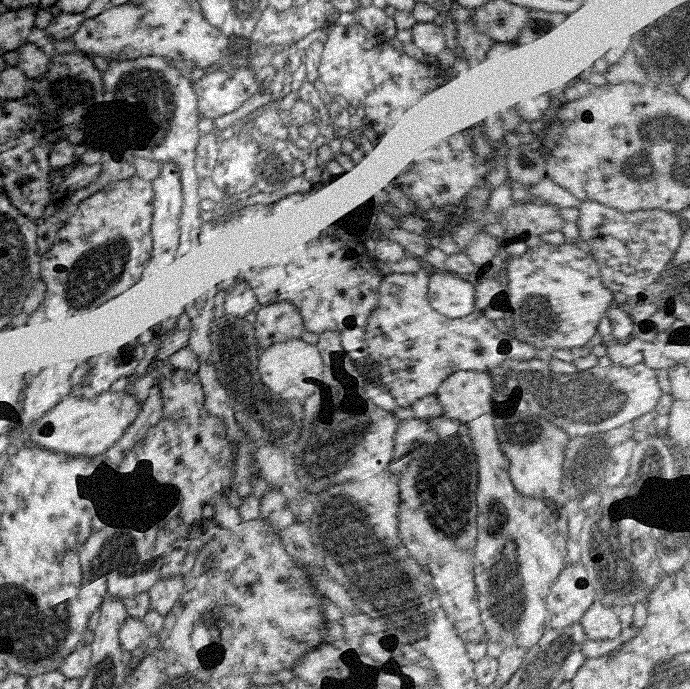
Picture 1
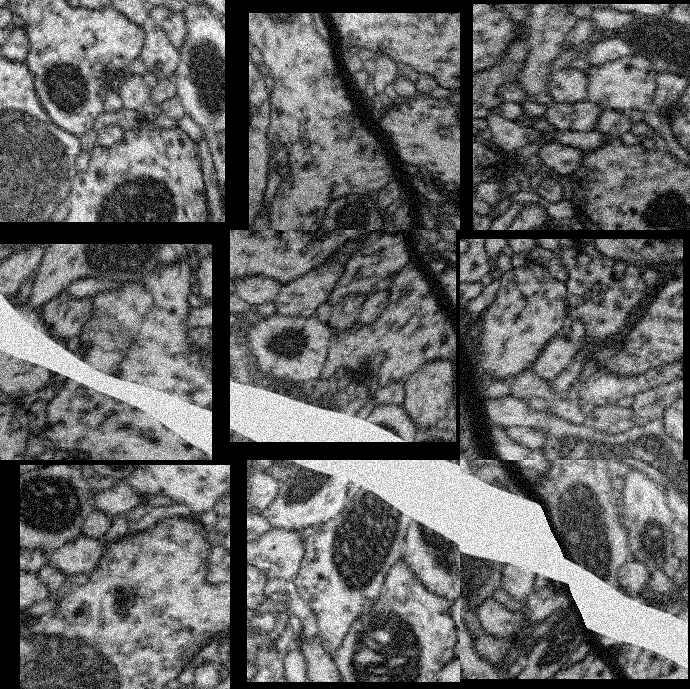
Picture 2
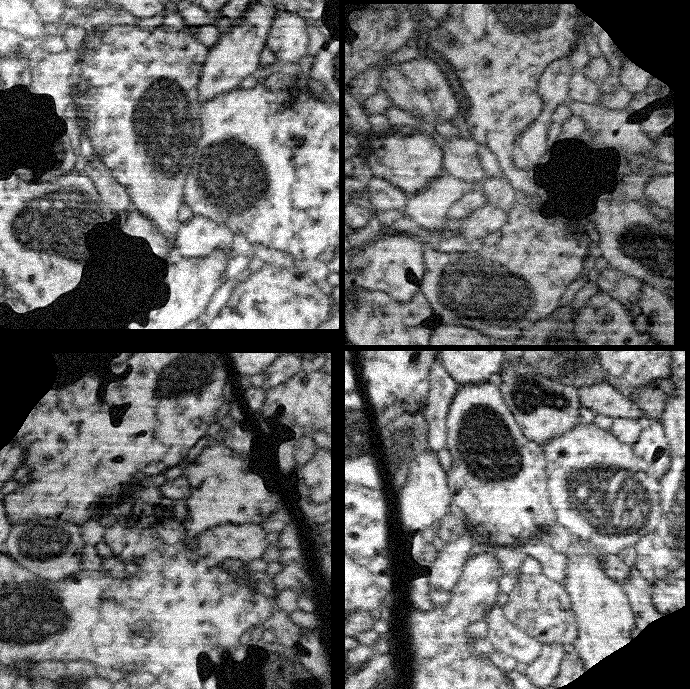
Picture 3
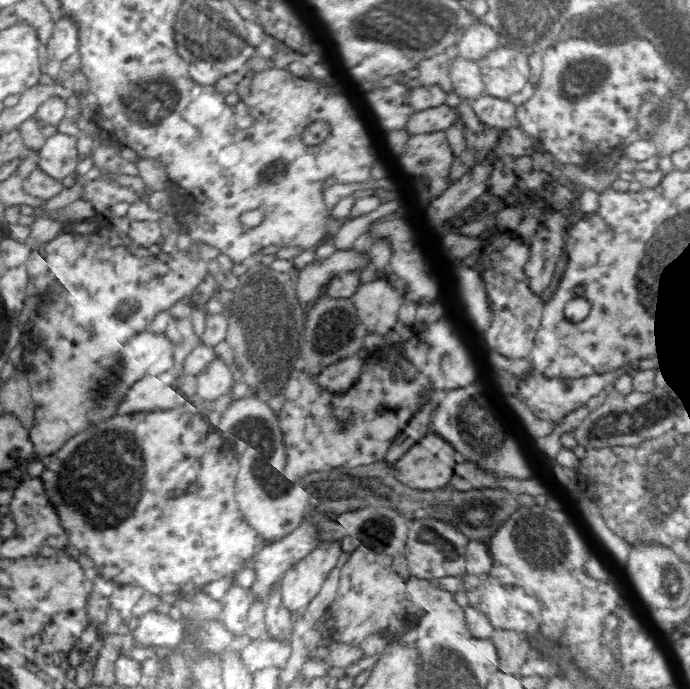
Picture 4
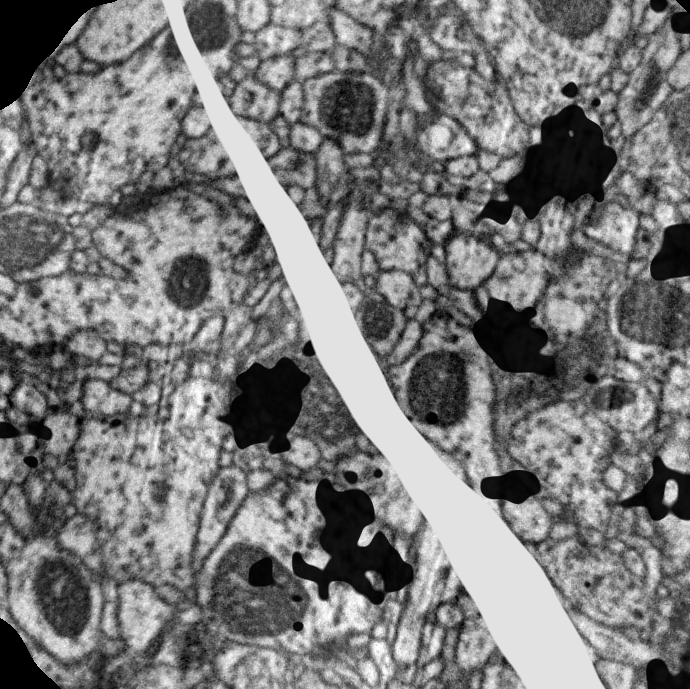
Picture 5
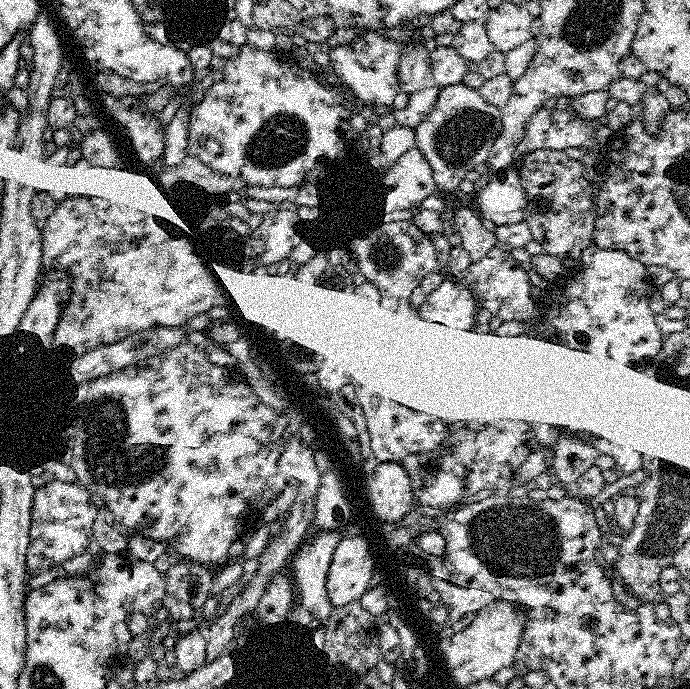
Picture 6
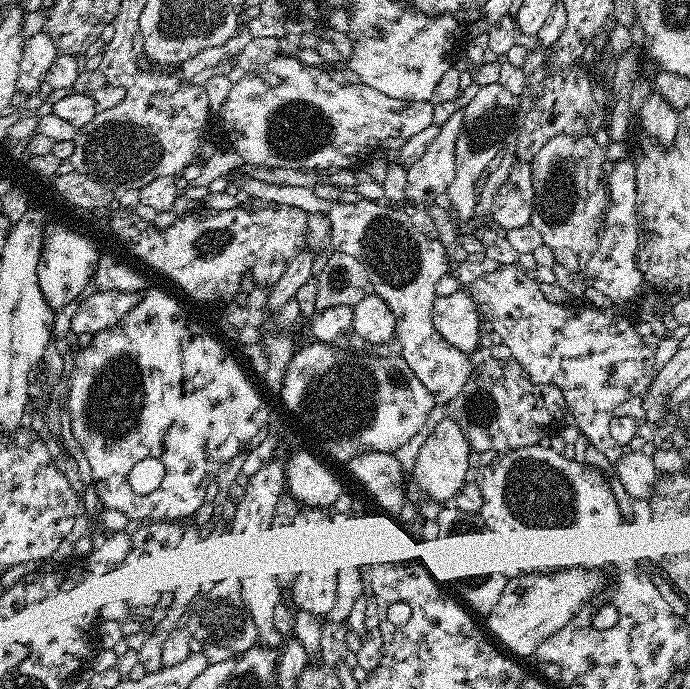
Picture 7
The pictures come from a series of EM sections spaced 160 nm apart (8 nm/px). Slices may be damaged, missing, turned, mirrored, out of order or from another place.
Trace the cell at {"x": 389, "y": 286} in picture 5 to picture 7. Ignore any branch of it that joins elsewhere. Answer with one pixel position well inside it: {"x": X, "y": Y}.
{"x": 374, "y": 320}

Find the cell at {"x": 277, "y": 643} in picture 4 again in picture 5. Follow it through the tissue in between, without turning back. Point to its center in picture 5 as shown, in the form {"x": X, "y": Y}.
{"x": 479, "y": 638}

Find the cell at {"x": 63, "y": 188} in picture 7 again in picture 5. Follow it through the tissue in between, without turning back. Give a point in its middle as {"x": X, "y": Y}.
{"x": 58, "y": 432}

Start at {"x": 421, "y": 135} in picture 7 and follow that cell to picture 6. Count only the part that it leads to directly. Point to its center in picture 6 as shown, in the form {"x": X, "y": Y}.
{"x": 420, "y": 105}

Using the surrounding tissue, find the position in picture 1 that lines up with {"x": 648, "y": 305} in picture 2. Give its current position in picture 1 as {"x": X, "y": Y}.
{"x": 684, "y": 243}

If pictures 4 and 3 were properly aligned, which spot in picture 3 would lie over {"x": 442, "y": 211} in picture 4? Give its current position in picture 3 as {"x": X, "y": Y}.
{"x": 319, "y": 464}

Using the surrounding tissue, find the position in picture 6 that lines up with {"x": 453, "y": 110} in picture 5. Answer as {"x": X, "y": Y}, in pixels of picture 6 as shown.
{"x": 530, "y": 198}

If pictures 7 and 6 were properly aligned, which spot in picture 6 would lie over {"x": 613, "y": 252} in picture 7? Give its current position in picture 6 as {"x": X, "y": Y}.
{"x": 606, "y": 231}

